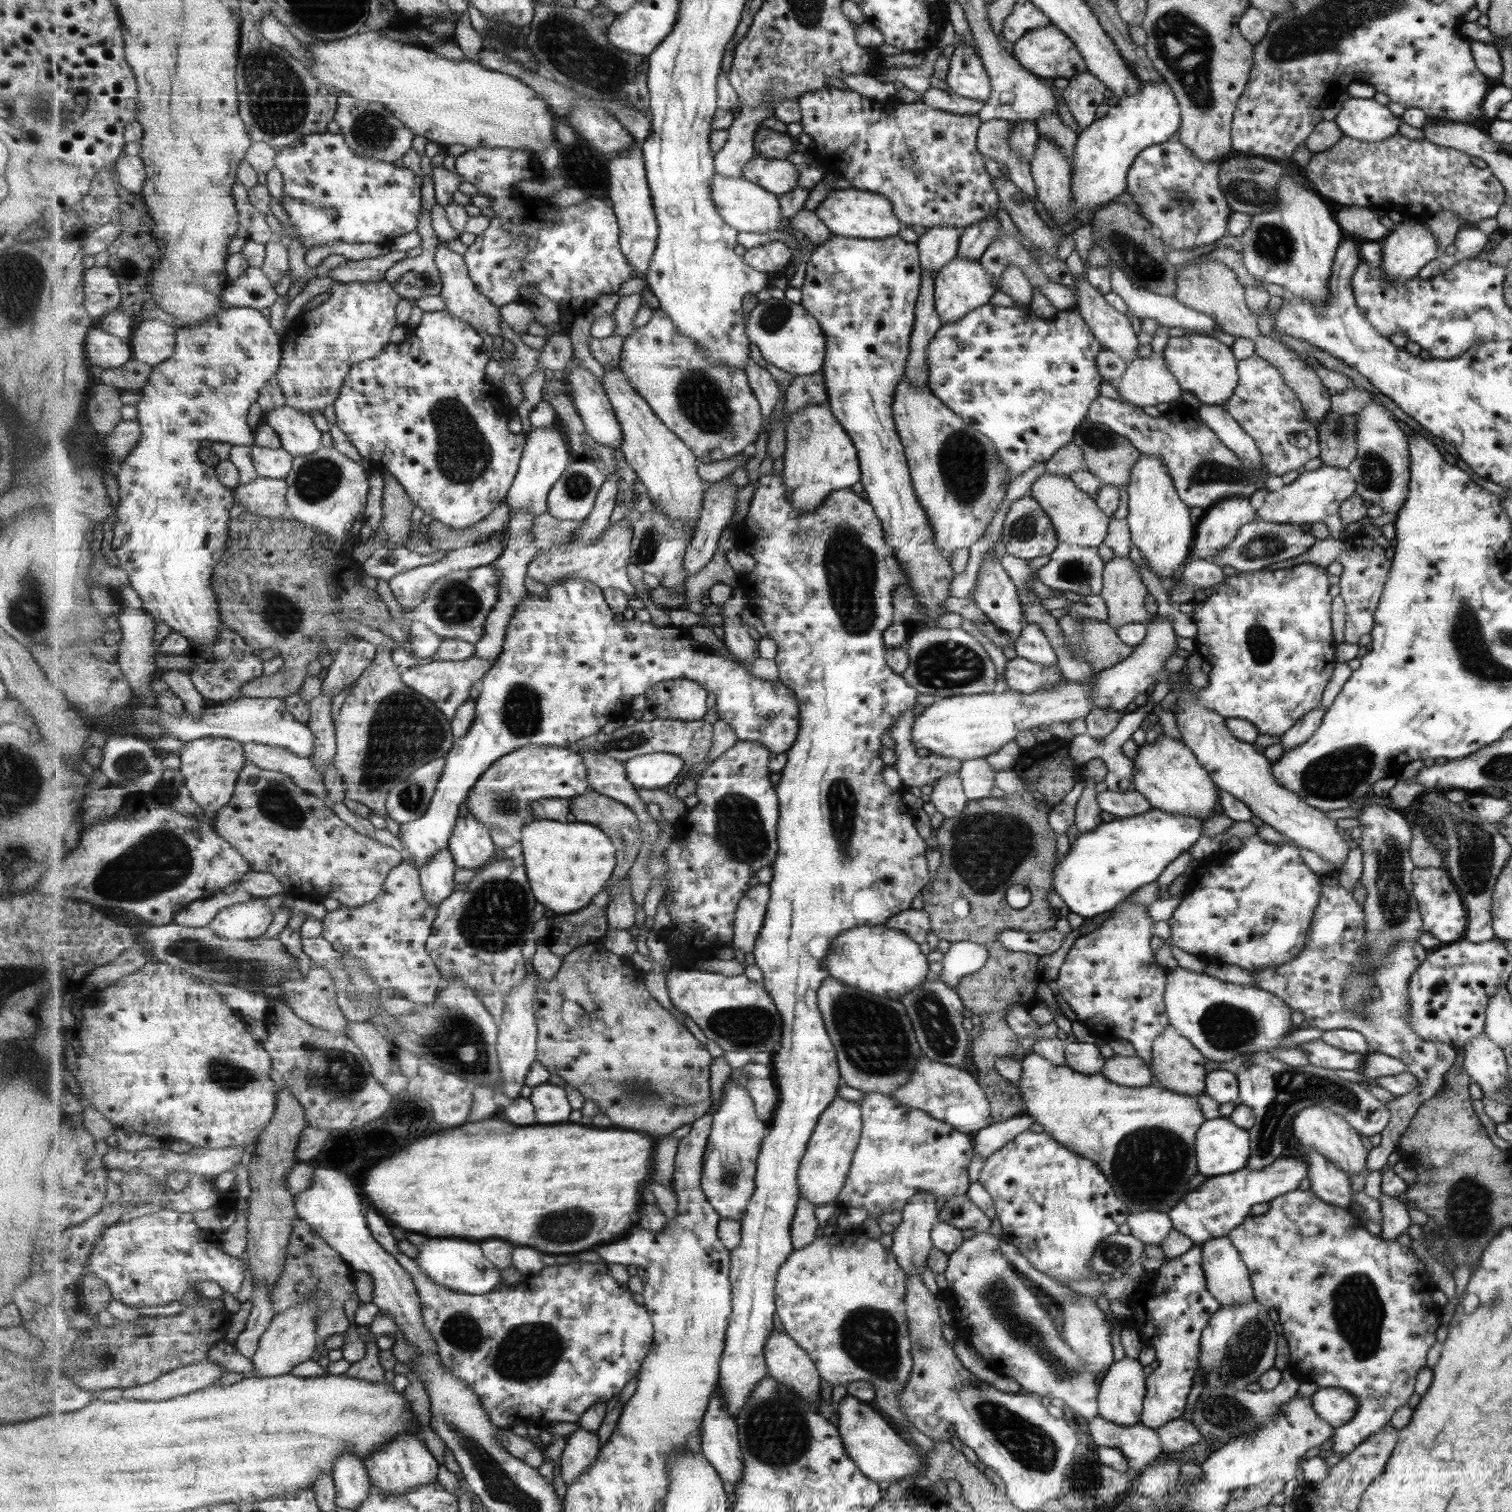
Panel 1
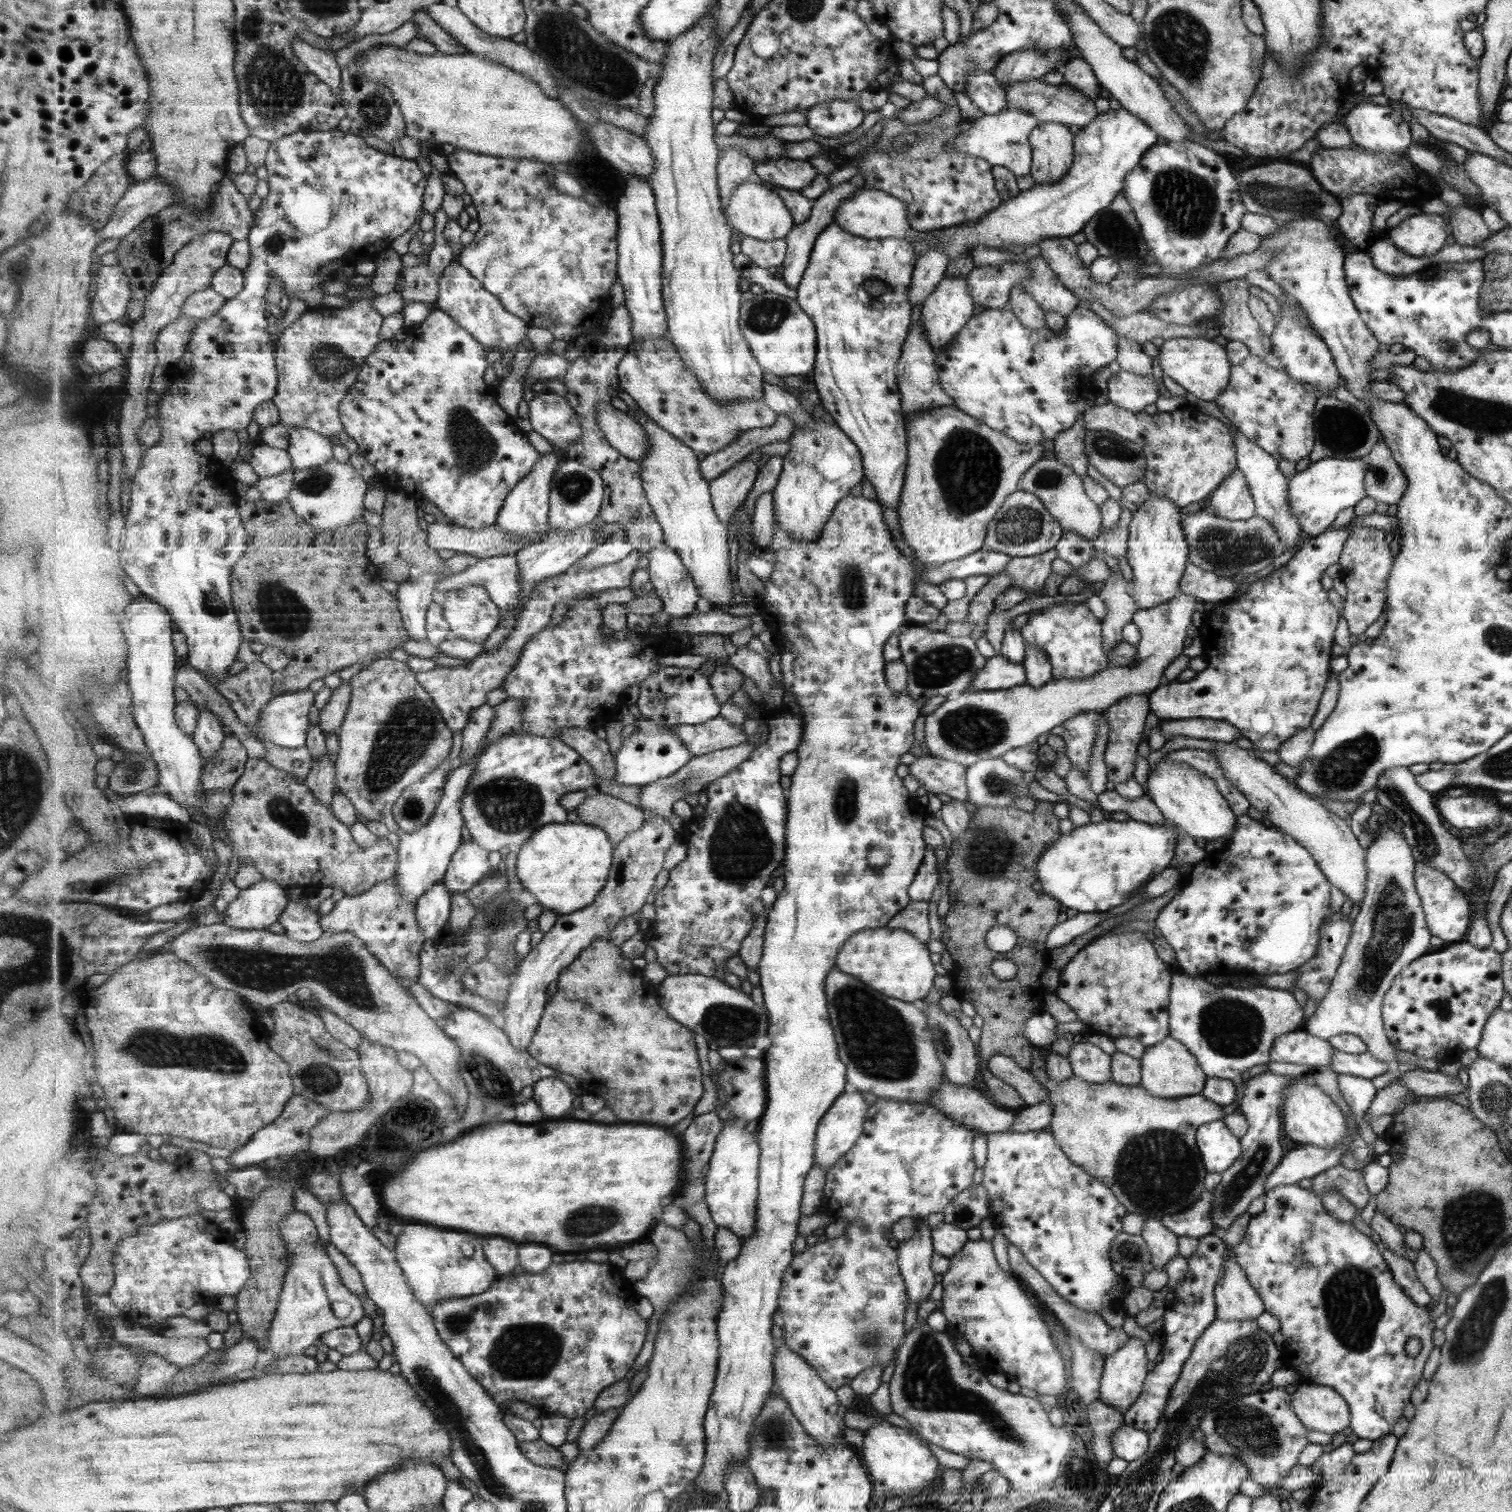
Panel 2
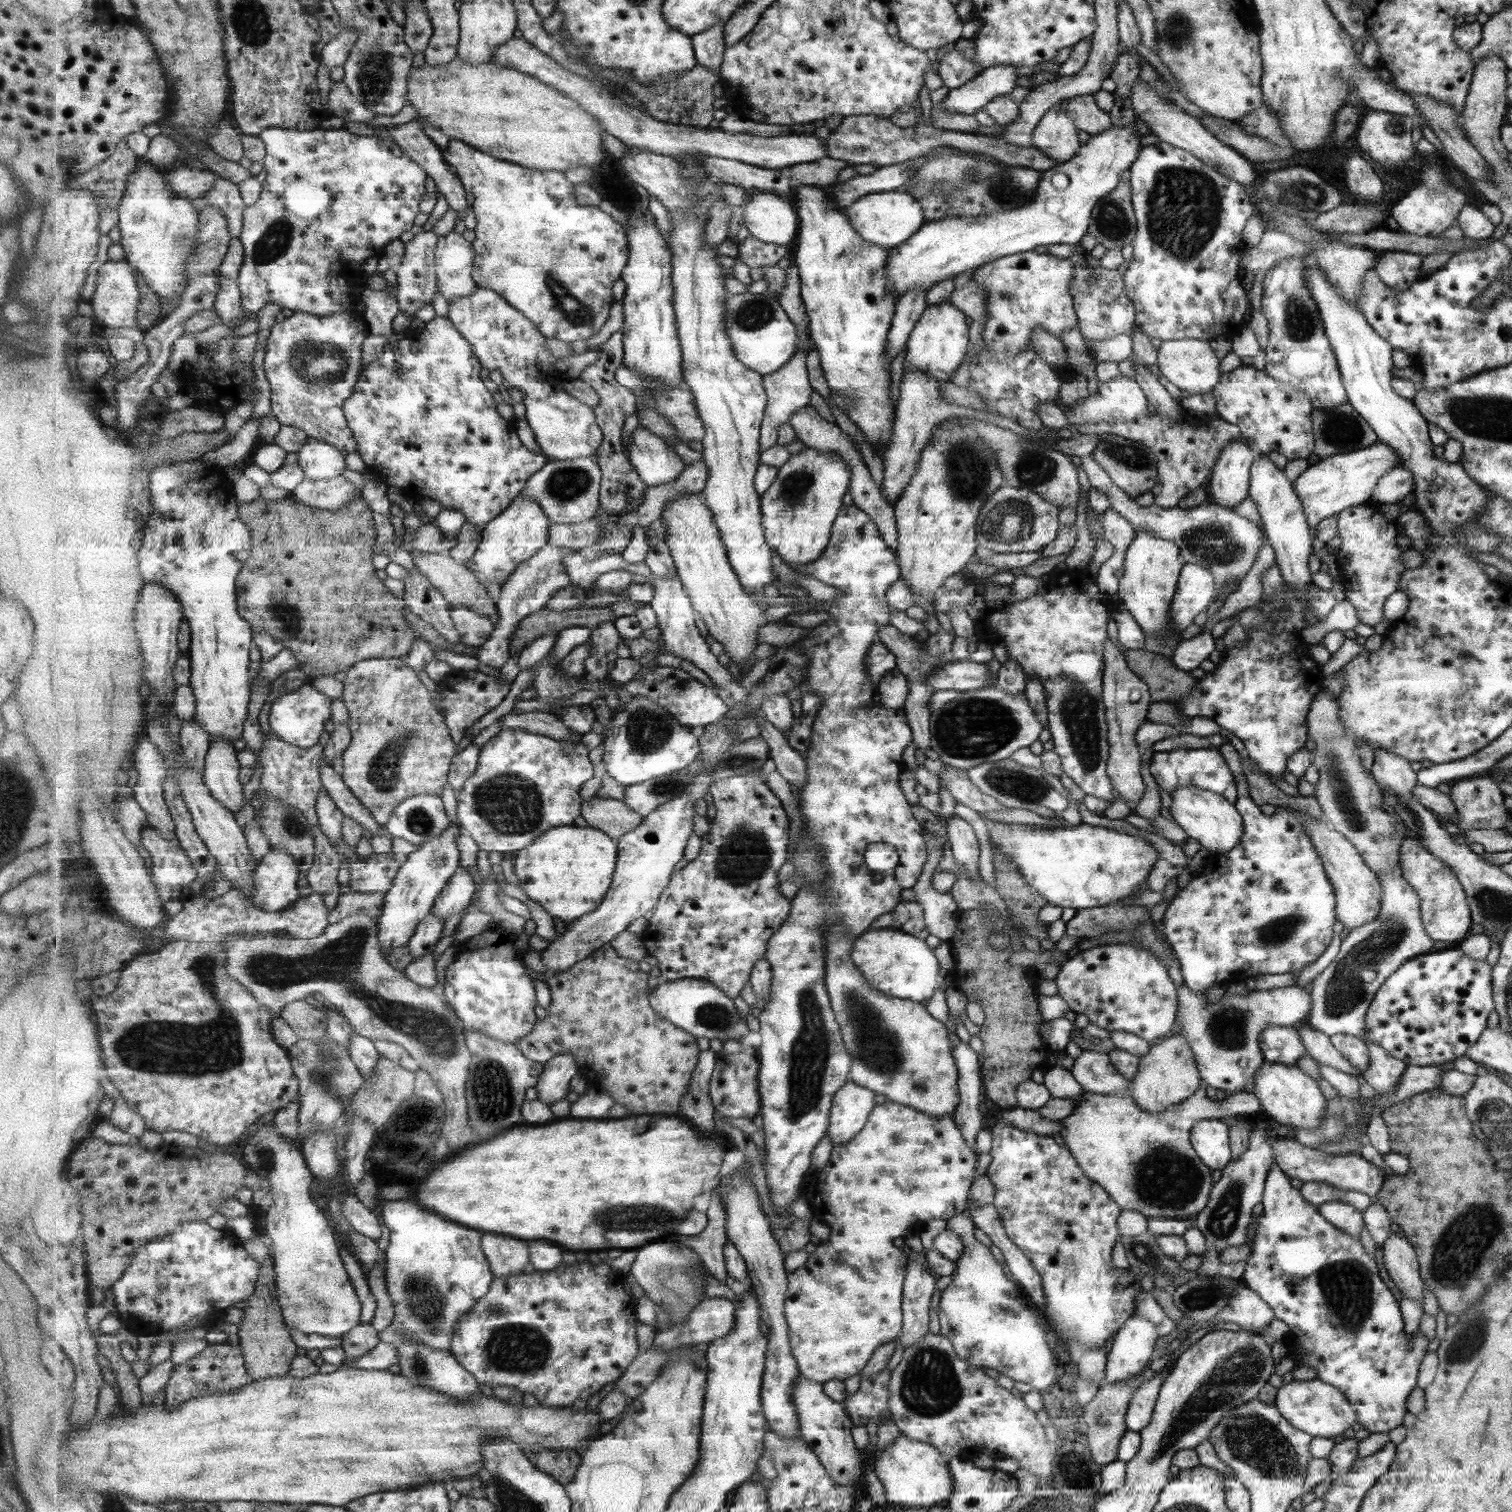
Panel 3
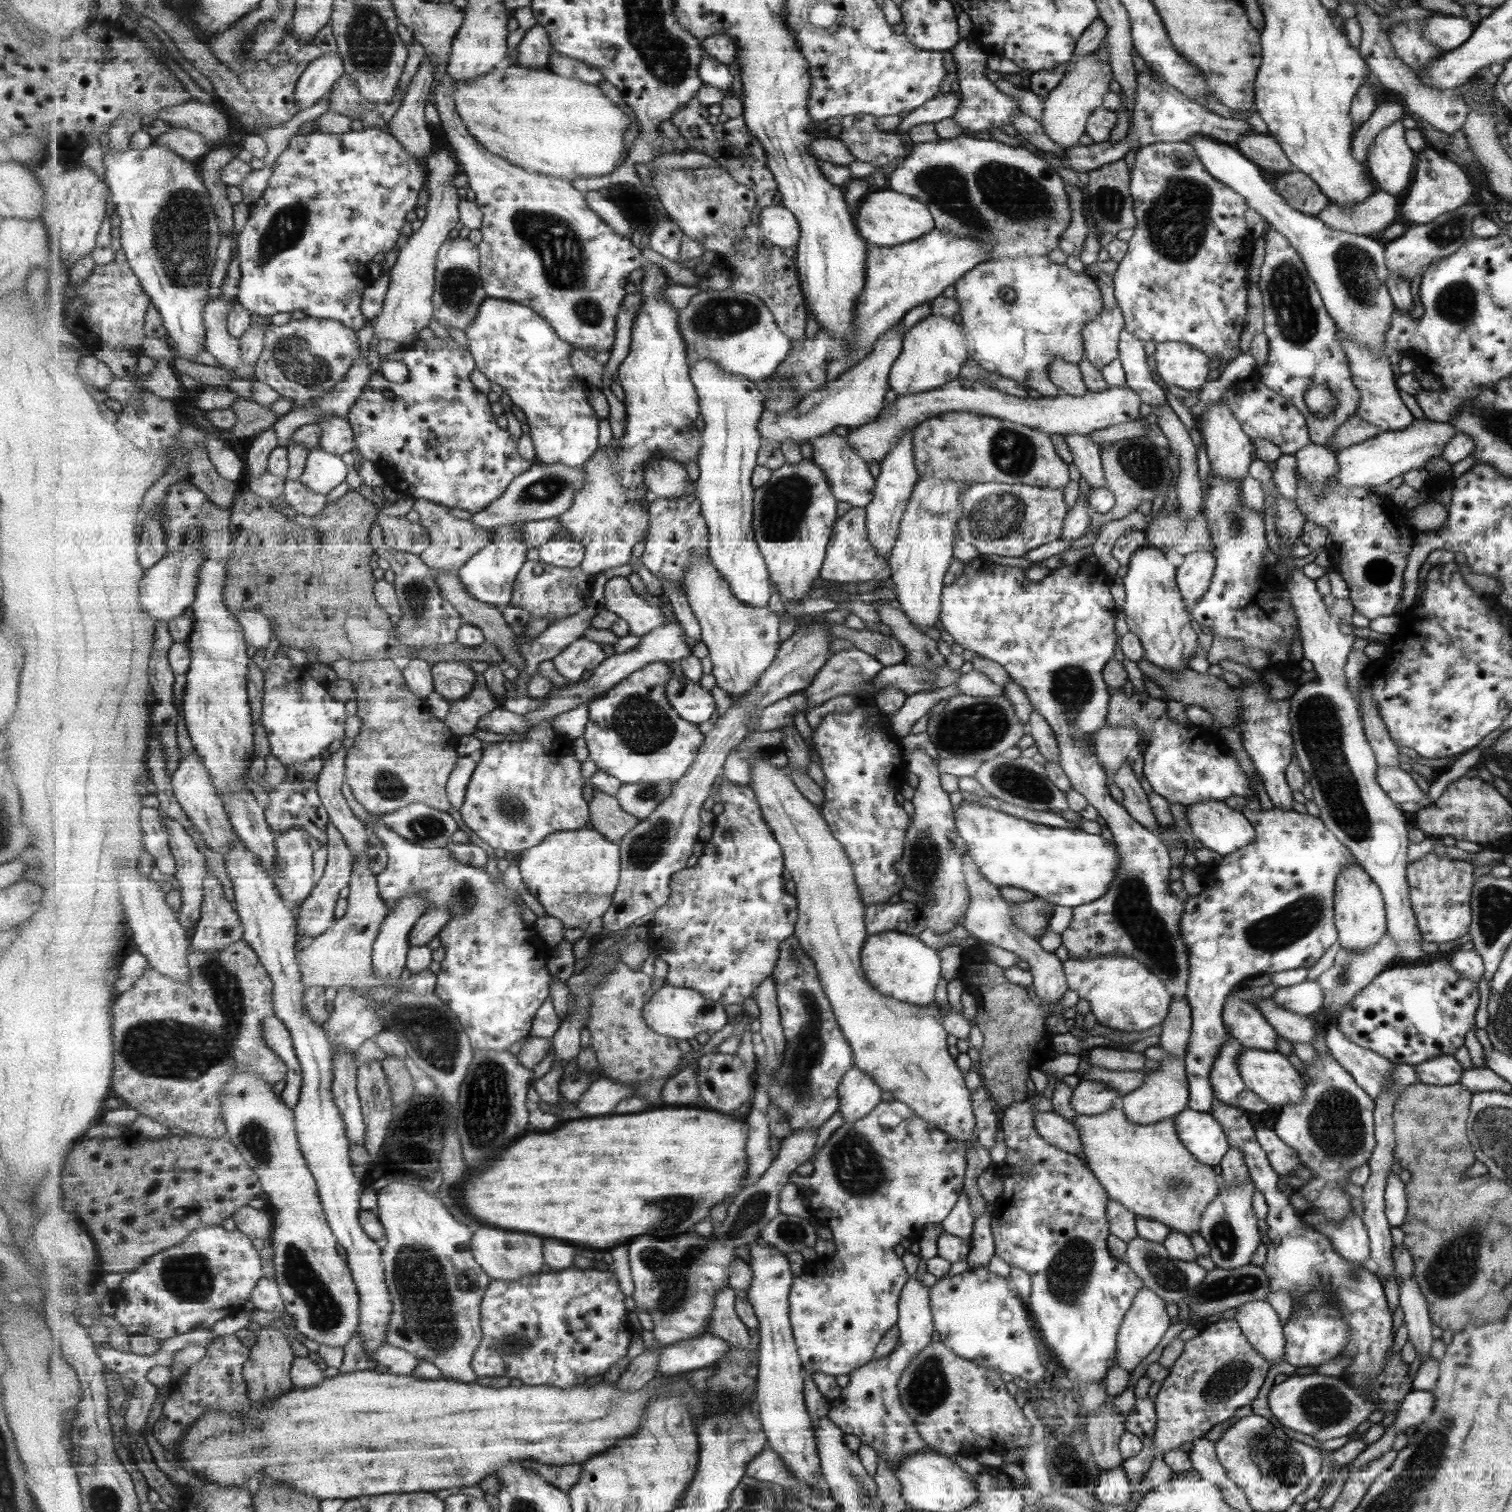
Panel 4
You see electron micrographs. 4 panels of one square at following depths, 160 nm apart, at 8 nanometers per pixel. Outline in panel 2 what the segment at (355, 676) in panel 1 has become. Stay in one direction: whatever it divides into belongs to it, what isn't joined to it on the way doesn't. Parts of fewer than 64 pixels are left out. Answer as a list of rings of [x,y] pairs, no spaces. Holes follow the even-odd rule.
[[[351,679],[342,681],[341,686],[332,694],[325,707],[319,712],[319,726],[325,735],[338,735],[341,731],[343,723],[351,703]]]

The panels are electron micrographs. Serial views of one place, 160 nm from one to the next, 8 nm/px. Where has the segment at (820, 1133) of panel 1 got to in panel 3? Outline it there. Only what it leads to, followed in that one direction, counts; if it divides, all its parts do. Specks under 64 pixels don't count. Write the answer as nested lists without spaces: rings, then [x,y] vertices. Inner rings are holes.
[[[847,1081],[838,1094],[834,1098],[834,1106],[832,1107],[830,1116],[830,1127],[828,1133],[832,1136],[834,1148],[837,1145],[845,1144],[849,1140],[855,1139],[855,1135],[862,1130],[866,1124],[867,1117],[875,1107],[876,1103],[873,1101],[874,1092],[857,1086],[855,1081]]]

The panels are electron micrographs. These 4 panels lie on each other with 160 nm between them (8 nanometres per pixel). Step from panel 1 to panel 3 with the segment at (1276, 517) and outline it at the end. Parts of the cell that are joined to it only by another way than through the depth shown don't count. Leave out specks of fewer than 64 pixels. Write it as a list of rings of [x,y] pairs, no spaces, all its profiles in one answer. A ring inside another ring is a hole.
[[[1374,442],[1365,448],[1343,454],[1334,454],[1309,465],[1293,482],[1299,496],[1306,521],[1314,533],[1314,526],[1321,520],[1341,512],[1344,508],[1365,503],[1374,492],[1381,476],[1399,467],[1396,452],[1382,442]]]

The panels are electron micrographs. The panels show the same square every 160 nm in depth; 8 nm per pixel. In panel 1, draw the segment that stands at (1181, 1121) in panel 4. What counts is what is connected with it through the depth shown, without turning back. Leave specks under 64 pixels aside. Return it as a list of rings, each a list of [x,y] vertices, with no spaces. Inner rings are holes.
[[[1227,1117],[1207,1119],[1195,1135],[1194,1152],[1198,1172],[1205,1178],[1237,1172],[1245,1168],[1250,1156],[1249,1132],[1233,1124]]]

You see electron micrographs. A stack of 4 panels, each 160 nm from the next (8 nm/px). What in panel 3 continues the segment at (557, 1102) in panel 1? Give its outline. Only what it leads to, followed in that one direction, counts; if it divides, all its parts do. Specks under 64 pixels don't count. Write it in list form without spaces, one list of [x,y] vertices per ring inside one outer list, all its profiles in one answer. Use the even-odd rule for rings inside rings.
[[[565,1051],[555,1056],[545,1065],[544,1073],[535,1088],[538,1098],[548,1105],[567,1098],[571,1092],[569,1082],[577,1076],[579,1069],[575,1053]]]

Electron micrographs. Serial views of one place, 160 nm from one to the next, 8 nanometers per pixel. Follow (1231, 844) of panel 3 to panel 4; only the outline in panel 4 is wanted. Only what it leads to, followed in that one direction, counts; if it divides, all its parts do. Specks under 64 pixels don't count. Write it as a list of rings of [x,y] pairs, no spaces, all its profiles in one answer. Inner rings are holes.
[[[1209,799],[1203,803],[1189,805],[1186,807],[1185,818],[1192,836],[1199,840],[1203,847],[1217,852],[1220,856],[1230,855],[1241,847],[1251,844],[1256,838],[1254,825],[1243,817],[1242,812],[1231,810],[1221,801]]]

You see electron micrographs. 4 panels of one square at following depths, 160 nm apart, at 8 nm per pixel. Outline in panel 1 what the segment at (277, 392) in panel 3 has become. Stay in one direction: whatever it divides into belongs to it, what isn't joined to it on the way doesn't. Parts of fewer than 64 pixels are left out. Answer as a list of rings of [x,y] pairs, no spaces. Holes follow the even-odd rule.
[[[387,280],[379,282],[334,283],[329,299],[314,309],[302,312],[286,331],[282,339],[283,358],[277,378],[286,404],[309,415],[313,410],[323,411],[335,404],[342,395],[346,377],[351,369],[363,360],[377,358],[390,343],[392,334],[399,326],[396,308],[402,296]]]

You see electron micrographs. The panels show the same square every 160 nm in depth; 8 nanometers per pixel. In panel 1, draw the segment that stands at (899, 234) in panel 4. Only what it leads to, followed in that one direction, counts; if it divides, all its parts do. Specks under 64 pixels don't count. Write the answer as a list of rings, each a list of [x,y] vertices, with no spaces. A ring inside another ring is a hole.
[[[853,187],[846,190],[833,190],[825,203],[817,209],[817,216],[837,235],[858,239],[883,239],[897,235],[901,222],[891,208],[890,200],[881,194],[869,193]]]

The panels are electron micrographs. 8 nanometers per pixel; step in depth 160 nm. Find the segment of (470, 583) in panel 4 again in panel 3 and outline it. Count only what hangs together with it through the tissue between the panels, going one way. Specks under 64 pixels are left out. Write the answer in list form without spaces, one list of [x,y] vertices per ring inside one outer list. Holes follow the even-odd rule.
[[[521,494],[503,514],[486,524],[480,545],[473,558],[469,559],[469,567],[489,584],[502,586],[522,564],[548,544],[551,523],[540,504]]]

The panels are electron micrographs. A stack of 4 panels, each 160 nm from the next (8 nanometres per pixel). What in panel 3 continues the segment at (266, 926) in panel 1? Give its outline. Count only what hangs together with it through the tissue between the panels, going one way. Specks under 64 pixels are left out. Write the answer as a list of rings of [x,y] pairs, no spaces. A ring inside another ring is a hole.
[[[273,849],[258,864],[253,904],[267,912],[290,908],[302,896],[299,892],[299,865],[296,856],[283,849]]]

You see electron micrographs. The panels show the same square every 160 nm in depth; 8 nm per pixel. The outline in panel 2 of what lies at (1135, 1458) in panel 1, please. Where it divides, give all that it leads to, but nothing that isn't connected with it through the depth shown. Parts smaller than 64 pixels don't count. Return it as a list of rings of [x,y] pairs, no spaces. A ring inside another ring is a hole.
[[[1123,1425],[1114,1432],[1110,1443],[1115,1457],[1131,1462],[1147,1448],[1148,1436],[1146,1432]]]

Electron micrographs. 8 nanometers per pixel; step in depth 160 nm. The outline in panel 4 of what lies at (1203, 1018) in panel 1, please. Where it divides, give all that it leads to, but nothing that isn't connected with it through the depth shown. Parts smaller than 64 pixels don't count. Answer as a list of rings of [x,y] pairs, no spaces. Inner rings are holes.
[[[1305,979],[1299,984],[1277,987],[1271,998],[1279,1006],[1305,1017],[1323,1007],[1324,992],[1317,981]],[[1226,1032],[1226,1042],[1218,1058],[1215,1058],[1216,1062],[1210,1072],[1214,1098],[1227,1106],[1234,1106],[1238,1095],[1245,1088],[1241,1076],[1238,1075],[1238,1067],[1234,1064],[1234,1059],[1241,1049],[1239,1043],[1232,1040],[1230,1034]]]

